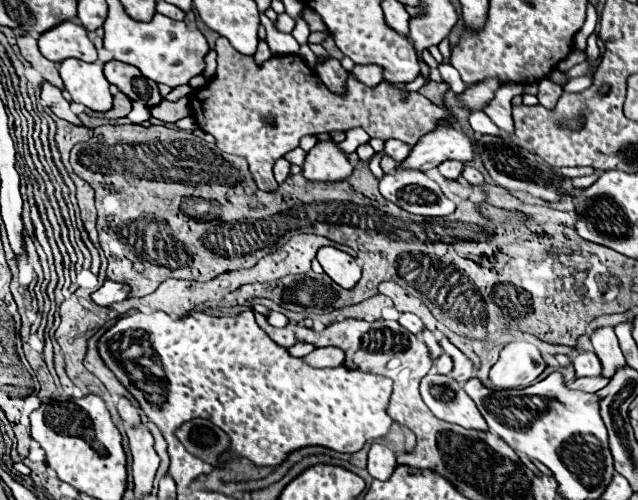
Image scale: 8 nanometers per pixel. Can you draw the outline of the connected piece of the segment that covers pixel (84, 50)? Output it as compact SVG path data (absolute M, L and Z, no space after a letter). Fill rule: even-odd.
M59 23L59 27L51 27L39 37L39 51L53 63L59 63L67 57L77 57L81 61L93 63L97 61L97 51L87 31L73 23Z

